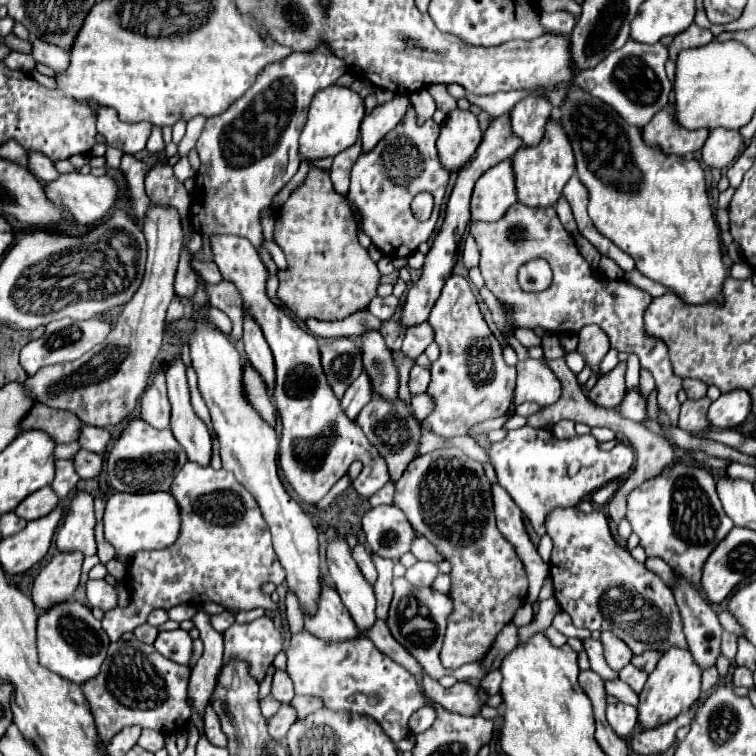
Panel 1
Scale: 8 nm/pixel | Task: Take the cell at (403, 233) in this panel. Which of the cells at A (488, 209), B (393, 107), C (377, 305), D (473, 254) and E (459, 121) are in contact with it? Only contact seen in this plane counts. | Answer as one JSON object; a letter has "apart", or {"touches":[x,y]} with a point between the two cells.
{"A":"apart","B":{"touches":[388,132]},"C":"apart","D":"apart","E":{"touches":[437,152]}}

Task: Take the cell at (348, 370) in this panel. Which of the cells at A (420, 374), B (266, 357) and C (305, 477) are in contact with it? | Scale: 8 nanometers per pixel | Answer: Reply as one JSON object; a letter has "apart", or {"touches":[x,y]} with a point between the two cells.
{"A":"apart","B":"apart","C":{"touches":[325,373]}}

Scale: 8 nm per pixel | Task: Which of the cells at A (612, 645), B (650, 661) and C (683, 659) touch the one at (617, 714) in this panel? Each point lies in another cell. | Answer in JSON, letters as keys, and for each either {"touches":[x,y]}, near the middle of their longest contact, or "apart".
{"A":"apart","B":"apart","C":{"touches":[637,715]}}

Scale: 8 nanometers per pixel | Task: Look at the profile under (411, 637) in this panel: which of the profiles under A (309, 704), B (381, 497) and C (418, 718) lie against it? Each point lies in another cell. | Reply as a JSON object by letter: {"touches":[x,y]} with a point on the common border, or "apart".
{"A":"apart","B":"apart","C":"apart"}

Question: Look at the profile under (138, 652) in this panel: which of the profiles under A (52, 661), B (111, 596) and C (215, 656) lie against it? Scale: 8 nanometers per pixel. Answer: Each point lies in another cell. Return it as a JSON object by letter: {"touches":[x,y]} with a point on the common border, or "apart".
{"A":{"touches":[99,667]},"B":"apart","C":{"touches":[186,691]}}

